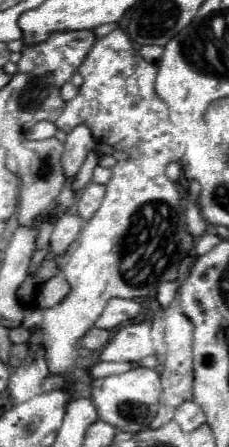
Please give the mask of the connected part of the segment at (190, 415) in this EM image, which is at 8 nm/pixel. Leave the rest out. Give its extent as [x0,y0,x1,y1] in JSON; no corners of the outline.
[175,401,205,431]

